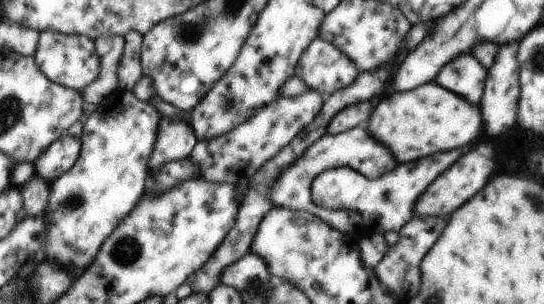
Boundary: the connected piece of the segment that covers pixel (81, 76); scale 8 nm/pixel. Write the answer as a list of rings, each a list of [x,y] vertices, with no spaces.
[[[47,29],[39,31],[37,51],[33,57],[37,66],[50,81],[81,91],[99,74],[100,58],[96,53],[94,39],[80,34],[63,34]]]

